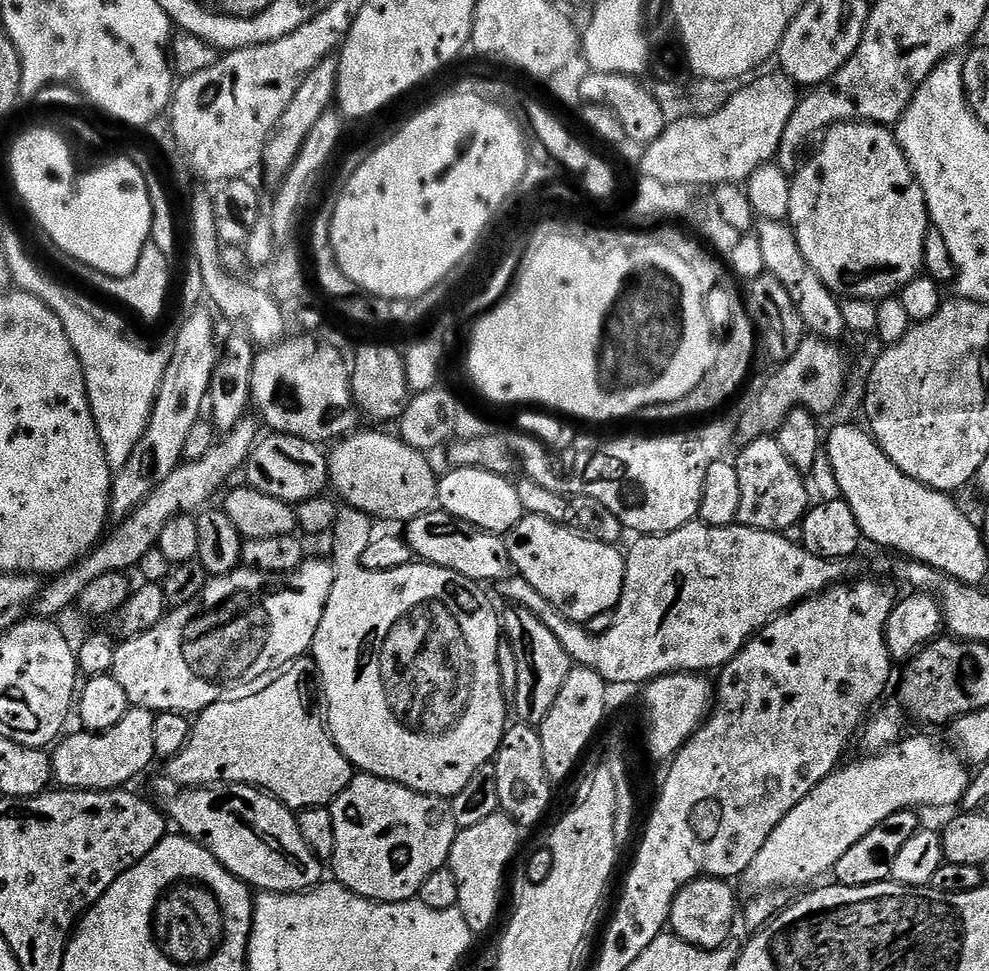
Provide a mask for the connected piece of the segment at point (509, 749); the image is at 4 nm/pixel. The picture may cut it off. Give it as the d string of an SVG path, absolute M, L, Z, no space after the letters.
M516 722L504 732L495 758L498 798L503 815L515 820L521 829L532 828L552 804L554 781L548 777L546 757L542 755L542 738L533 725Z

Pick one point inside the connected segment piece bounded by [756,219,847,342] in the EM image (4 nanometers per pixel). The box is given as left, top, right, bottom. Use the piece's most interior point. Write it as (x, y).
(819, 308)

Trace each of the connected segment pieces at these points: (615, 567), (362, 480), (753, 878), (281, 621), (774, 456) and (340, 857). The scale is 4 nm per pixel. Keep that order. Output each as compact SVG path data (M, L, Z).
M535 514L525 515L524 519L514 526L506 534L508 541L508 553L512 559L512 567L546 602L550 602L559 612L566 614L566 618L577 622L587 622L593 617L597 617L602 611L615 609L620 602L620 597L624 594L624 562L626 559L623 551L619 547L604 543L599 538L591 535L579 536L576 532L571 532L568 528L563 528L563 523L555 520L547 520L545 516Z
M360 430L341 439L336 446L337 448L330 452L328 475L331 487L333 489L336 487L337 494L335 493L335 495L345 505L364 511L366 515L377 521L401 520L401 522L418 518L424 512L431 512L437 507L438 472L432 469L432 464L428 461L431 459L425 453L411 448L409 444L400 439L399 435L387 436L384 432L363 432Z
M910 736L882 752L865 755L865 760L845 763L818 786L814 786L814 790L810 790L810 794L802 798L802 802L798 802L798 806L794 806L794 810L782 818L782 822L778 822L770 838L766 838L766 846L754 854L754 862L750 862L742 877L748 894L789 890L795 884L808 884L827 872L829 875L835 869L838 858L842 858L842 854L846 854L854 842L866 838L866 834L870 834L878 822L886 822L890 814L920 808L952 808L955 804L957 807L963 801L970 779L970 768L964 757L951 747L943 748L928 736Z
M305 559L300 567L286 574L257 572L255 568L241 566L230 574L209 579L200 596L194 598L193 601L186 602L185 605L173 607L168 615L164 617L164 620L158 622L158 626L154 626L154 630L146 630L146 634L138 634L137 636L121 639L116 646L114 666L110 674L116 679L118 686L122 686L122 690L126 690L126 698L129 705L134 708L145 708L157 714L162 712L198 714L202 710L214 706L214 702L225 699L229 694L235 693L237 690L247 689L249 686L255 685L257 682L263 681L265 678L271 677L273 674L287 668L293 660L299 660L300 657L309 655L314 638L318 634L318 626L322 622L322 614L326 610L326 602L330 598L330 590L336 581L336 571L333 565L327 559L324 560Z
M772 436L758 438L739 450L740 457L734 460L738 486L742 489L742 506L738 506L739 523L745 528L781 534L790 526L801 523L810 507L810 488L805 473L798 471L794 462L786 458L786 450L782 450Z
M367 774L353 775L346 790L332 801L330 811L334 818L334 854L330 868L336 871L335 879L356 895L378 900L381 904L400 904L403 900L417 899L422 882L426 882L434 870L447 865L458 831L451 803L445 797L427 796Z

